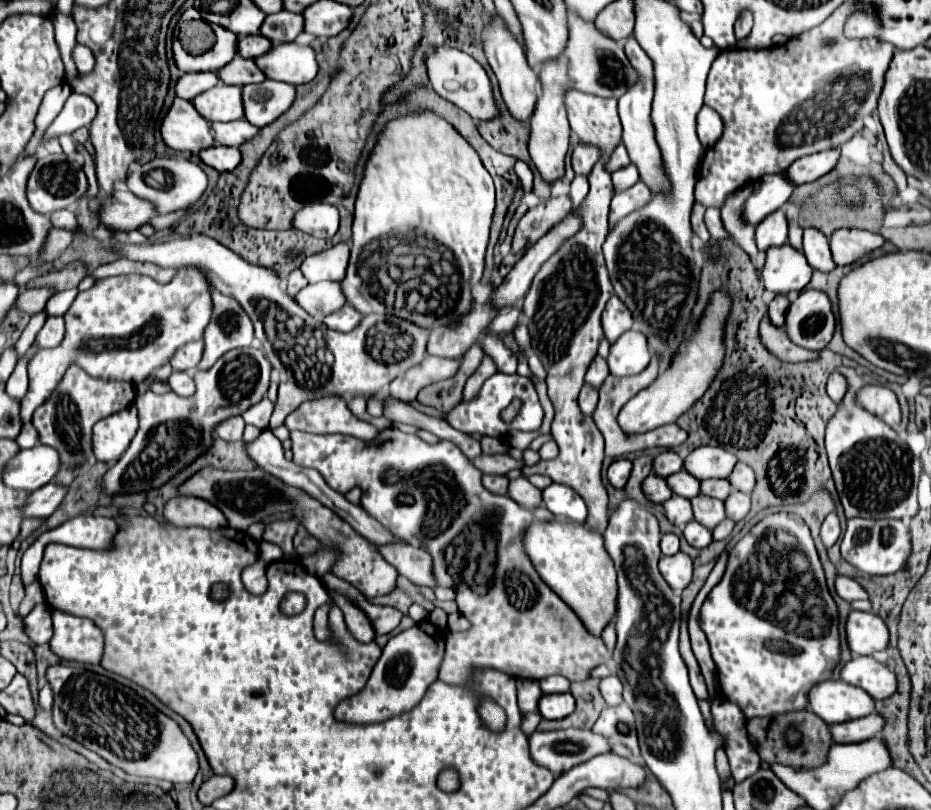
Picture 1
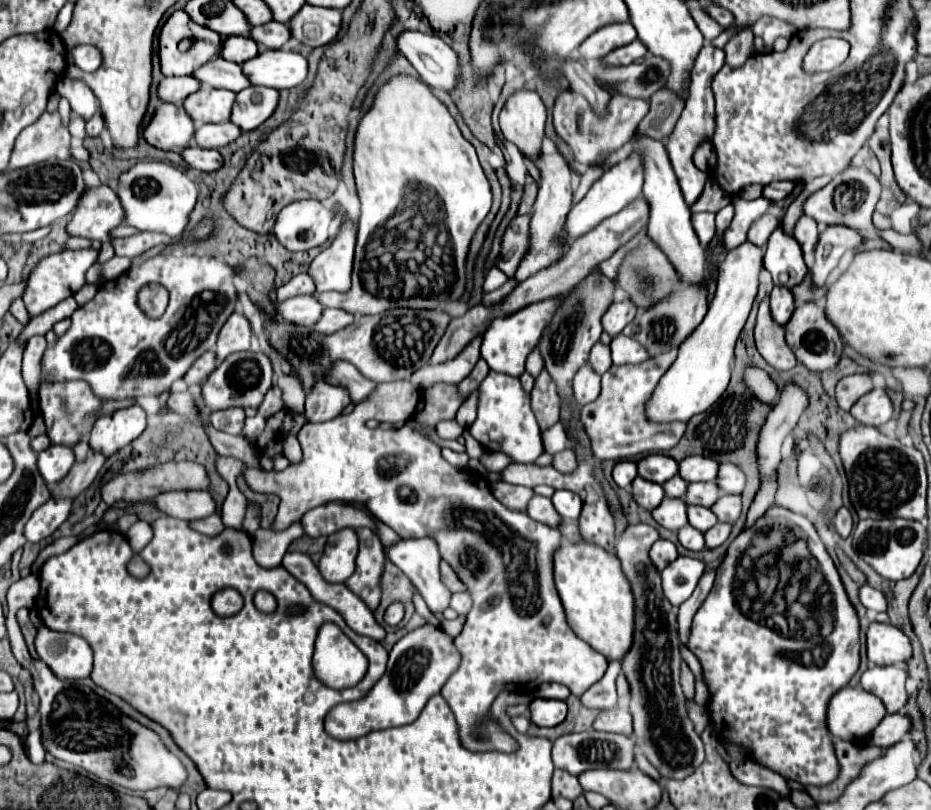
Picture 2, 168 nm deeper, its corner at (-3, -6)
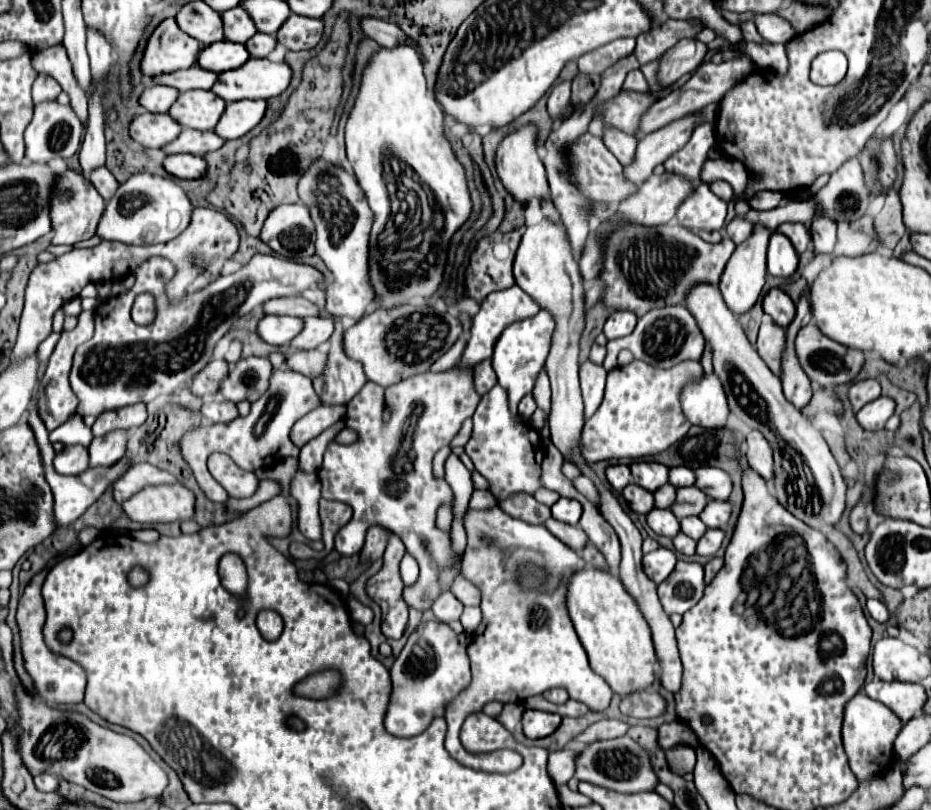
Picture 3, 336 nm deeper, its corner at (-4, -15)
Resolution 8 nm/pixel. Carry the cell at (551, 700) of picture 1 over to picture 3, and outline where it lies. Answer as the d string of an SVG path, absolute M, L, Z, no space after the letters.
M525 709L521 723L523 723L523 733L527 739L541 739L545 735L551 735L559 727L561 717L557 713Z

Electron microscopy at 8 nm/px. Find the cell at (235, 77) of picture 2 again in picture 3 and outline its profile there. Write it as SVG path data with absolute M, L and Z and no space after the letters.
M199 65L181 69L181 71L171 71L169 75L157 75L157 79L153 79L155 85L169 85L169 87L175 87L177 91L211 89L215 81L217 81L217 73L201 69Z

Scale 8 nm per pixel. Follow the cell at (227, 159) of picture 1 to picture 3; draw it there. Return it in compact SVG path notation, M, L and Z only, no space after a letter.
M167 155L163 159L163 167L167 173L179 179L199 179L205 175L205 161L197 155Z

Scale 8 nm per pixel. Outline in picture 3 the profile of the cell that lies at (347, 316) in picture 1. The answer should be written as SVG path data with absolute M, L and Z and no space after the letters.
M309 317L303 319L301 333L291 341L291 347L295 349L315 349L321 343L325 343L333 333L333 321L321 319L321 317Z

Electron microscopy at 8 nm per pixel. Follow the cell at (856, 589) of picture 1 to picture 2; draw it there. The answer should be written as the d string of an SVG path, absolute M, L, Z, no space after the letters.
M864 584L860 586L858 590L858 596L860 596L860 602L868 608L868 610L874 610L874 612L884 612L886 610L886 598L880 590Z

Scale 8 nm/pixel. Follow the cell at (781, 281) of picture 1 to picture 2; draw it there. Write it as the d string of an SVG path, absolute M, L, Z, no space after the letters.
M778 228L766 244L764 268L772 274L774 286L784 286L788 290L798 286L808 274L800 244L792 236L784 234L782 228Z

